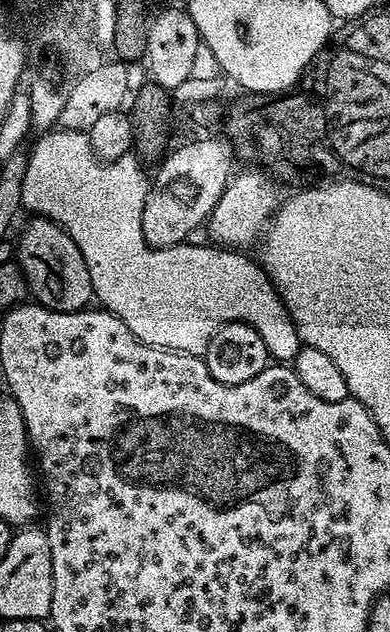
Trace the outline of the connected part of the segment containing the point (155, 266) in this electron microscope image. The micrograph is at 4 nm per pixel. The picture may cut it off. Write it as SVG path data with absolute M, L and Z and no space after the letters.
M50 130L40 133L33 144L33 149L27 152L28 159L25 162L25 177L21 183L20 203L25 203L27 211L31 212L34 217L45 217L52 220L61 227L67 235L74 240L79 251L83 254L83 259L87 262L88 273L91 276L91 286L93 294L98 304L104 311L109 312L112 316L118 316L127 326L127 330L131 330L131 334L135 334L135 338L139 338L145 344L150 344L156 348L167 348L170 352L186 352L192 356L204 357L207 346L211 342L211 338L225 324L250 324L259 334L259 338L263 338L263 342L269 347L270 357L277 362L291 362L297 356L297 352L302 348L301 339L295 330L295 322L291 322L291 314L285 309L285 304L281 301L281 295L277 293L277 287L273 285L273 281L269 279L268 274L256 259L253 260L241 250L234 250L228 246L212 246L208 248L205 244L193 244L194 242L186 242L184 244L172 244L169 248L153 248L143 238L143 222L141 221L141 208L147 202L147 194L149 193L149 185L151 183L150 173L145 173L146 165L142 163L136 155L130 154L120 156L111 161L103 161L97 157L95 150L91 146L88 135L84 131L81 132L57 132L58 130Z

